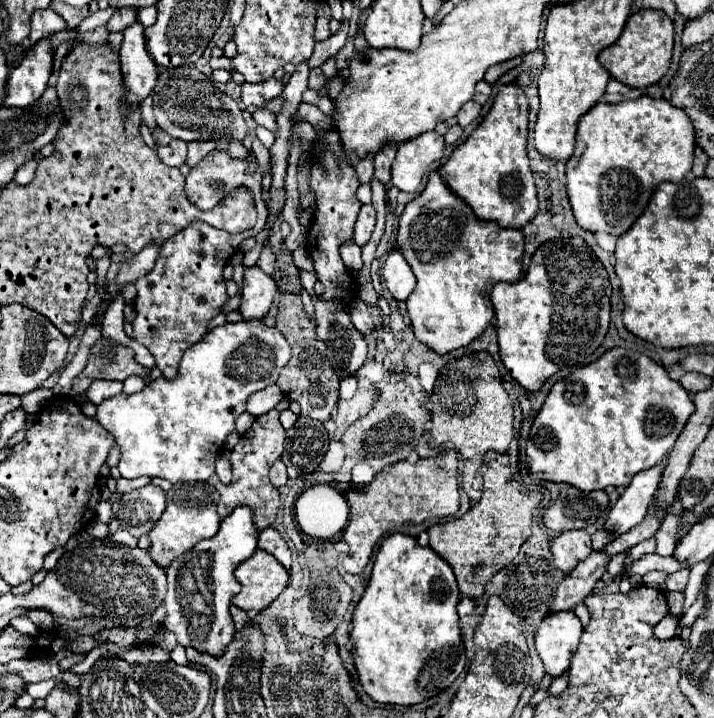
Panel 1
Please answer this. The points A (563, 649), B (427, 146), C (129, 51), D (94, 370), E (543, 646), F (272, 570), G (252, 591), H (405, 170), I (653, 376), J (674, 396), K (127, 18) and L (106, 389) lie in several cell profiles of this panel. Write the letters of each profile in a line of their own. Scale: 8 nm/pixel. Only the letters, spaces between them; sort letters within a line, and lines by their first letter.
A E
B H
C
D
F G
I J
K
L

